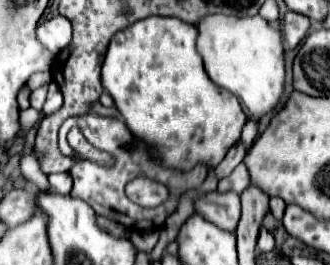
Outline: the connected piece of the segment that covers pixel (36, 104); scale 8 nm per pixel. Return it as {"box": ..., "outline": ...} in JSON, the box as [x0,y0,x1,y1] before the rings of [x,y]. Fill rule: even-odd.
{"box":[31,84,49,112],"outline":[[[43,84],[41,88],[37,88],[37,90],[33,90],[33,92],[31,92],[31,106],[33,106],[35,110],[39,110],[39,112],[41,112],[43,104],[45,104],[47,88],[49,88],[49,84]]]}

